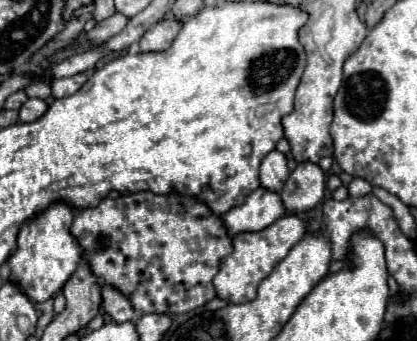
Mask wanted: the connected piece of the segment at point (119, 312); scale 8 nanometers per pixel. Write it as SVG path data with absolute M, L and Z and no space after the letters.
M103 286L101 294L103 294L103 310L115 322L127 322L127 320L133 320L137 316L137 312L133 310L129 298L125 294L121 294L117 288Z

